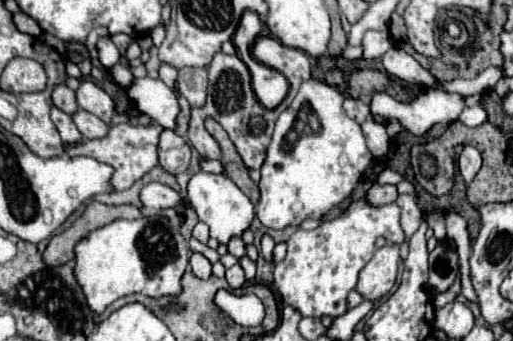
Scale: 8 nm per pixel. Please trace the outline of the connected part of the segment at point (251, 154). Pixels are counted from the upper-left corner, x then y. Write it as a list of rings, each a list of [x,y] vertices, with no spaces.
[[[216,53],[212,63],[208,65],[208,97],[206,97],[206,103],[202,107],[192,107],[188,141],[200,155],[208,155],[206,151],[208,151],[208,137],[210,135],[204,129],[204,121],[208,117],[212,117],[230,135],[230,139],[236,145],[236,151],[240,153],[244,165],[248,169],[260,169],[264,163],[264,157],[266,157],[266,147],[268,147],[272,131],[274,131],[274,123],[276,123],[278,115],[290,105],[292,97],[294,97],[294,89],[288,93],[288,97],[276,109],[266,111],[262,105],[258,105],[258,99],[252,93],[248,69],[240,61],[240,57]]]

